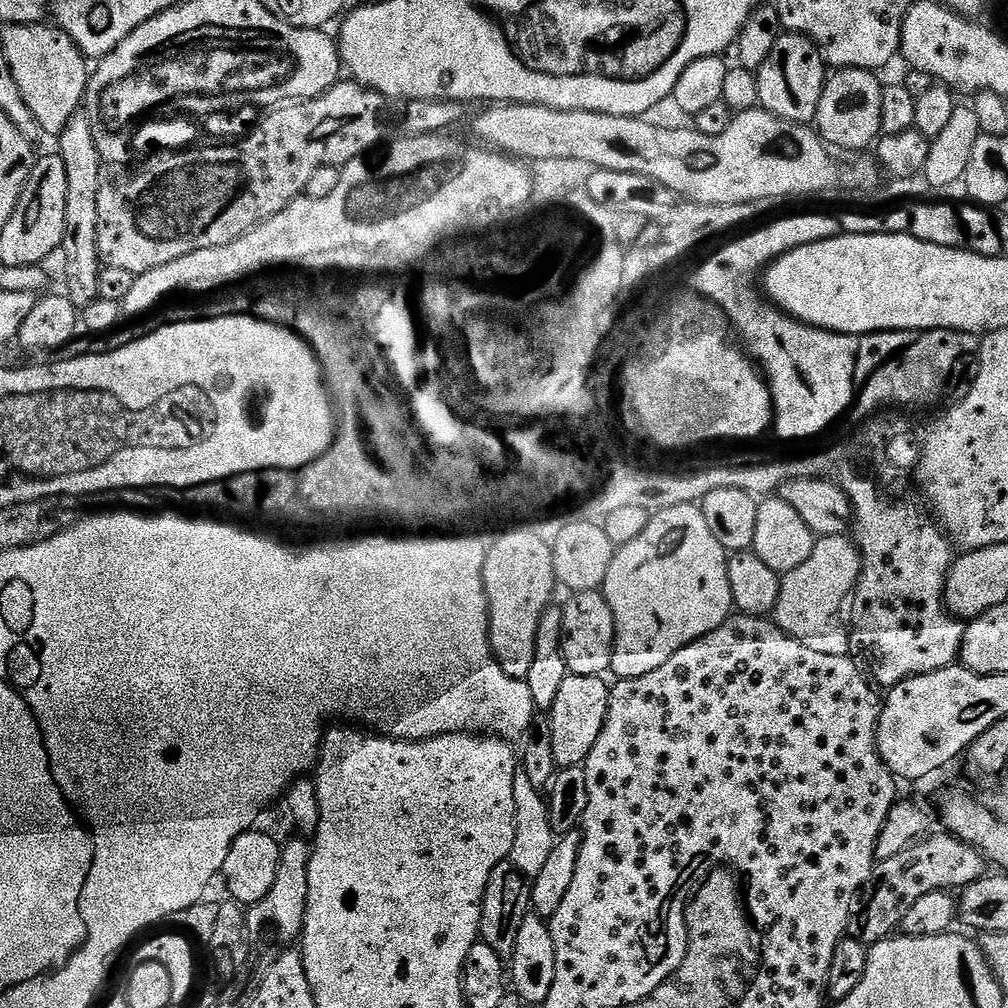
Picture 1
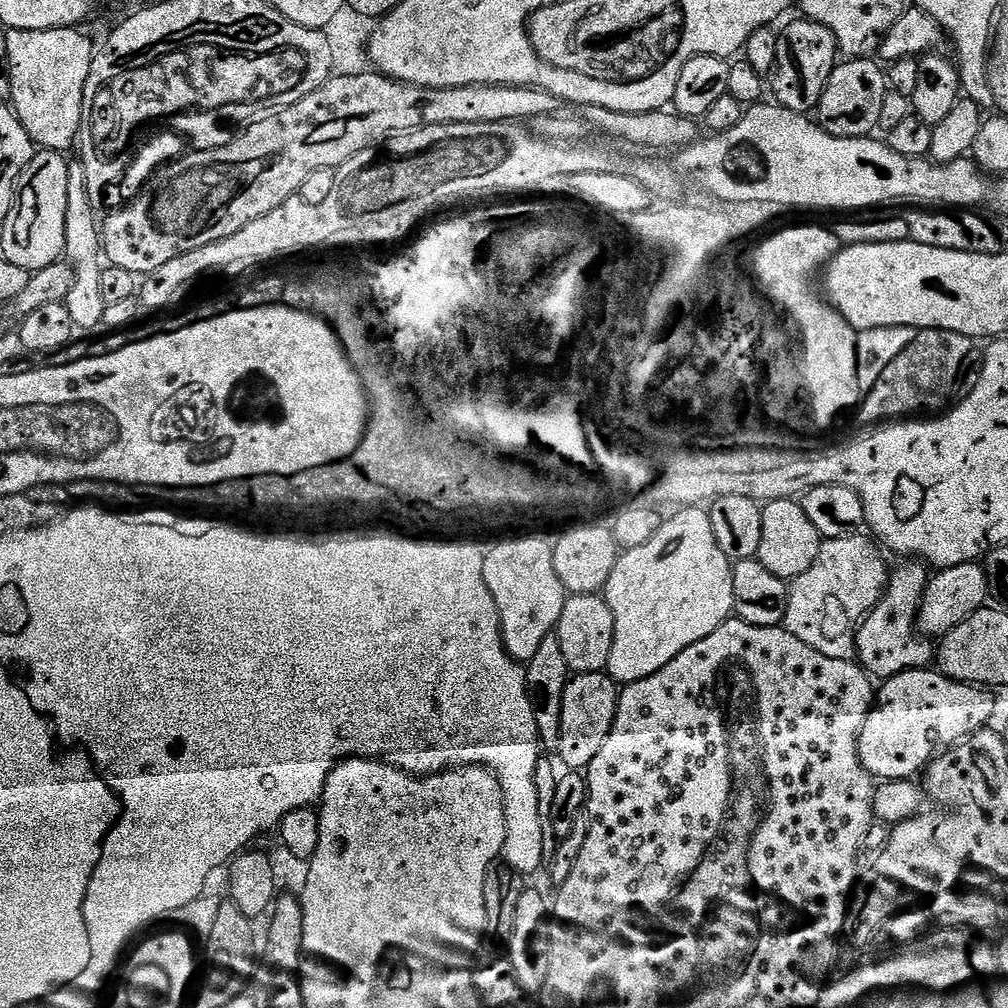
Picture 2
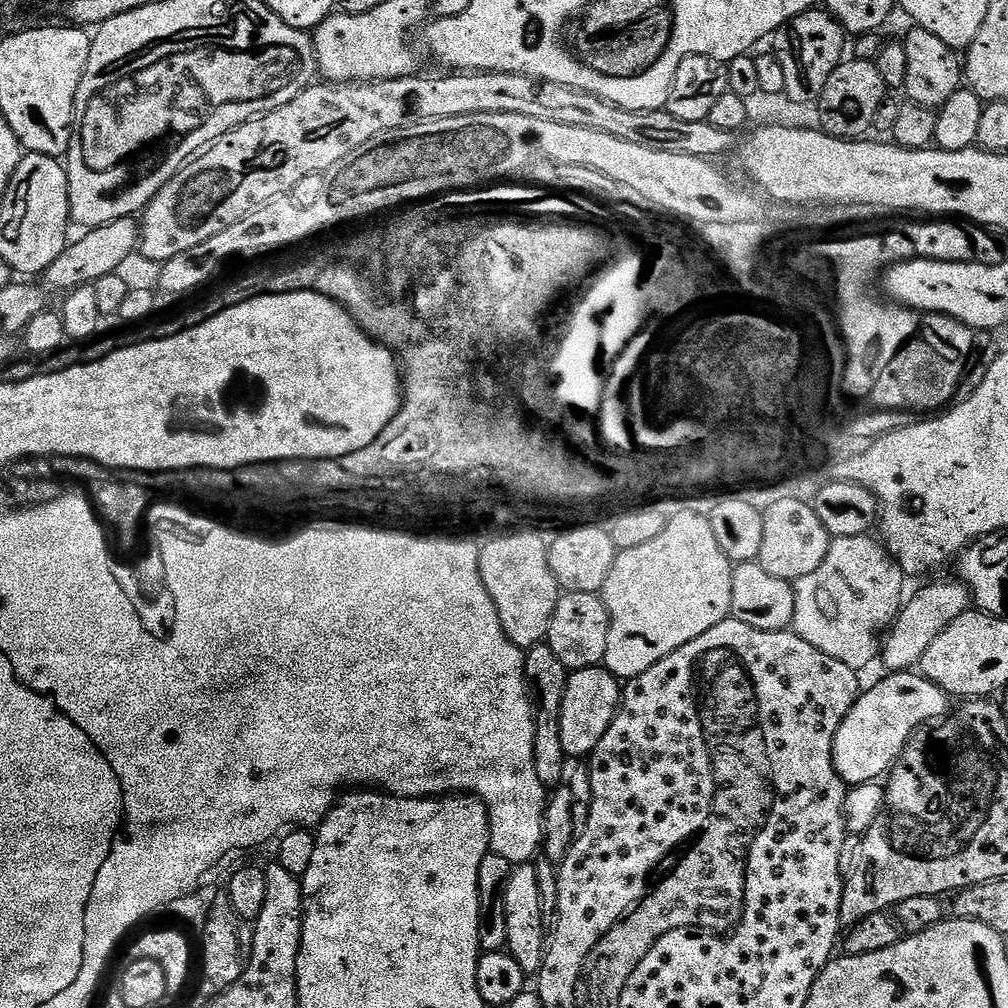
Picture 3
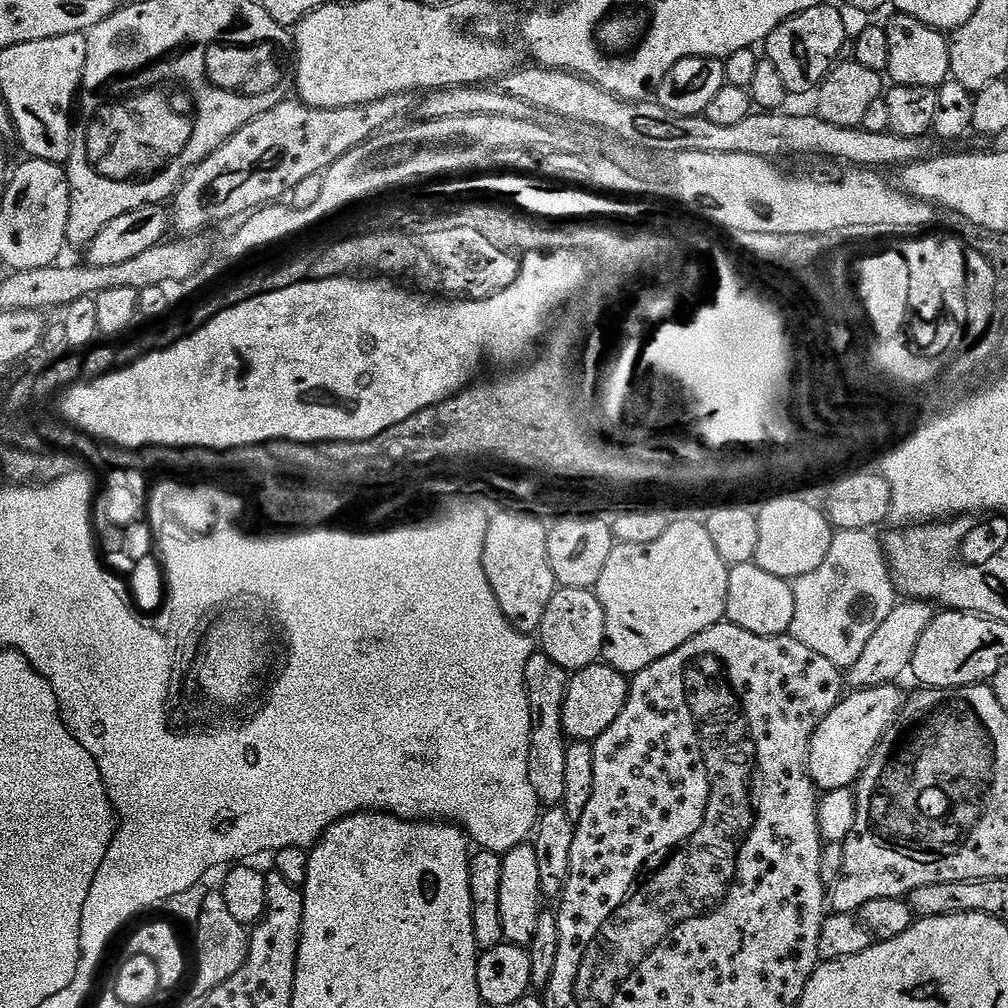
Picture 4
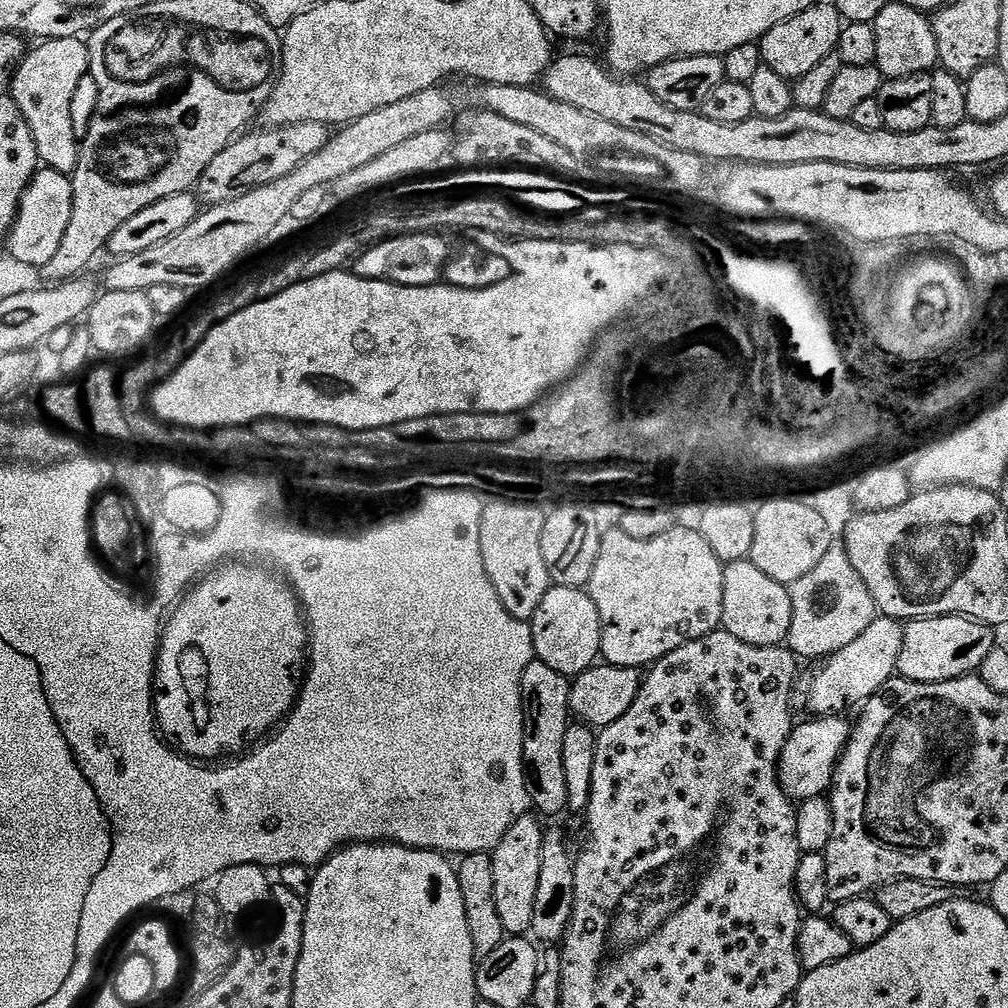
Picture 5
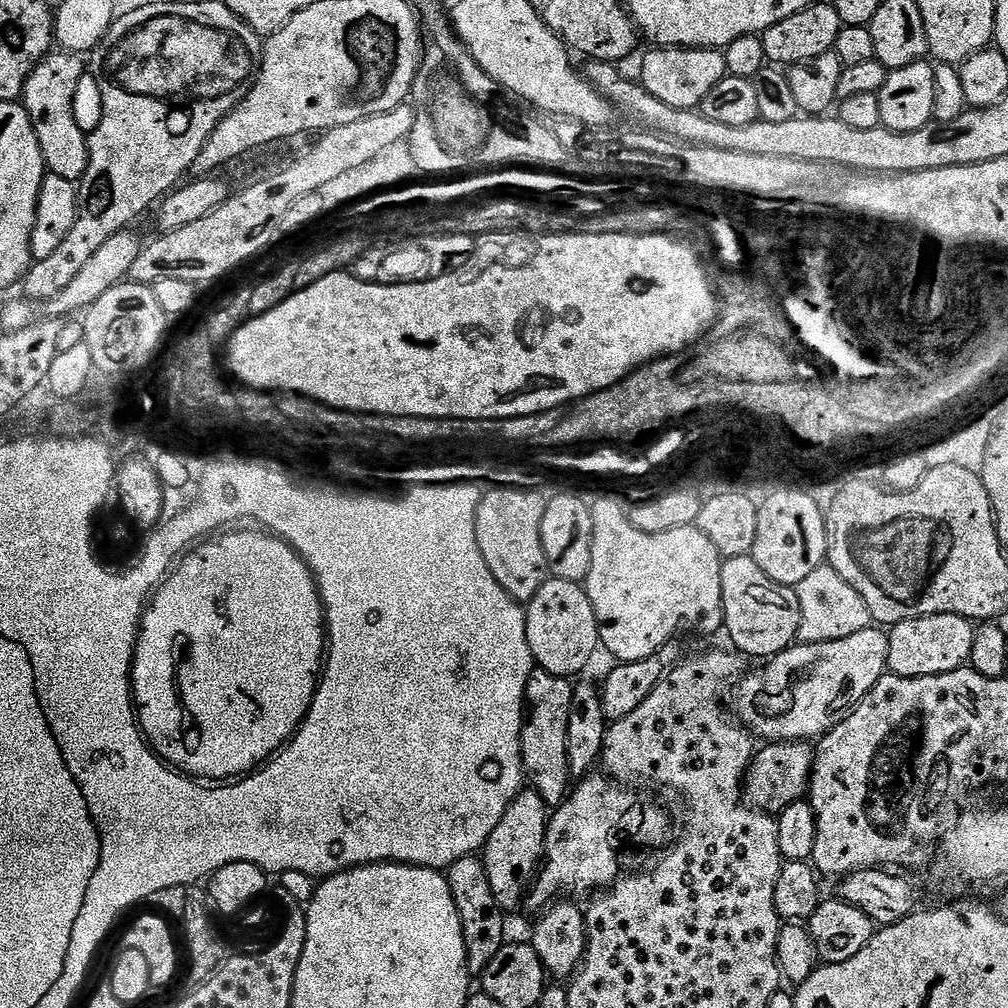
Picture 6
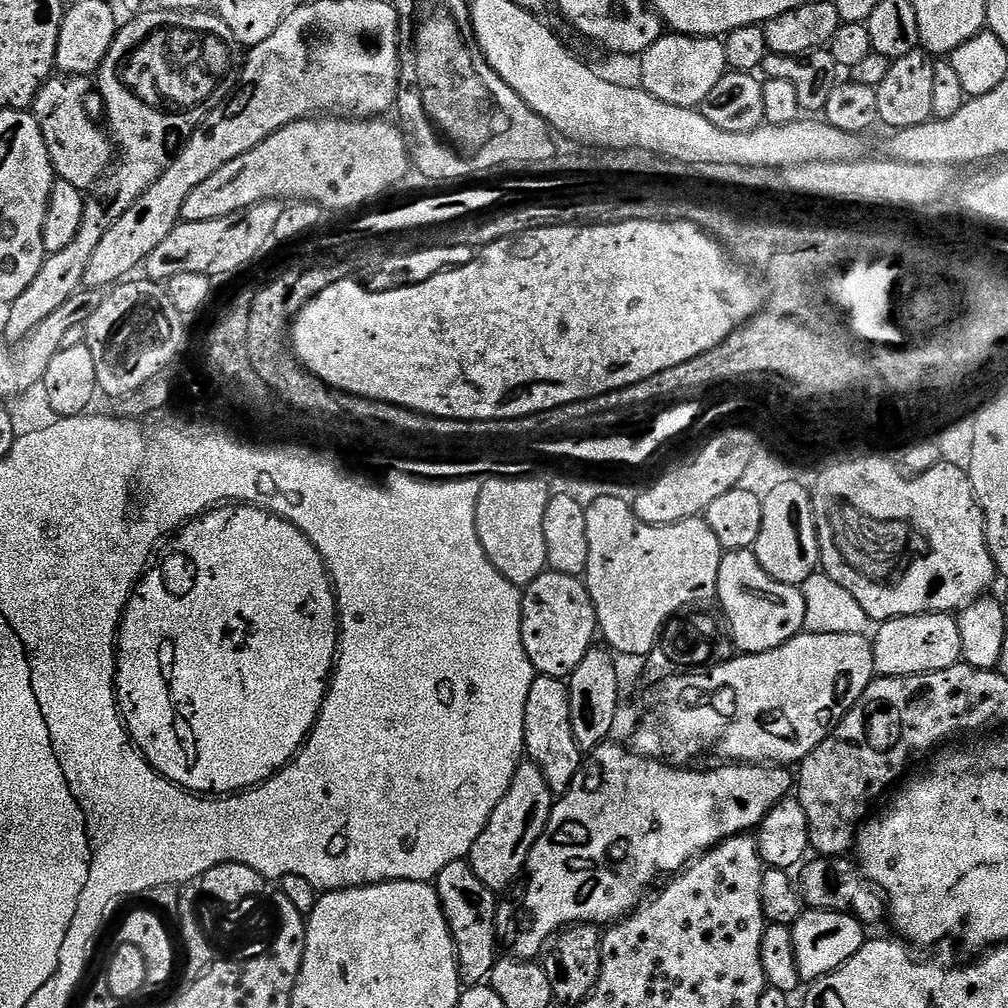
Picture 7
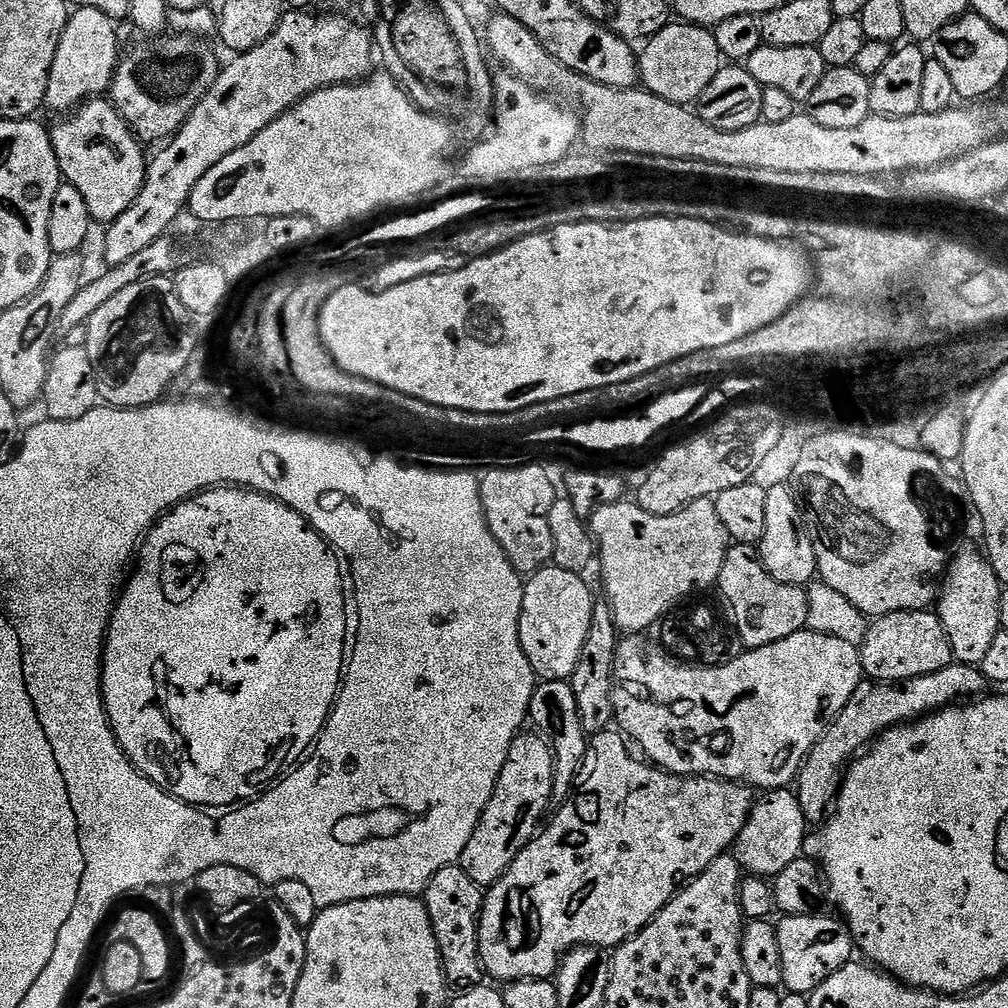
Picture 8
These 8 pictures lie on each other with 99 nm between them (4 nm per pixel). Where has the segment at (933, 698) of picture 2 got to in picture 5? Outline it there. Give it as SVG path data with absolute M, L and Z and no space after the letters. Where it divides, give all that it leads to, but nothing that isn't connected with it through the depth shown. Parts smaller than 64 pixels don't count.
M843 715L821 716L811 718L805 724L797 723L792 729L792 736L788 739L780 755L780 785L784 788L789 800L803 802L810 798L824 796L831 789L832 779L836 773L836 766L844 754L848 739L852 736L853 725L844 721Z

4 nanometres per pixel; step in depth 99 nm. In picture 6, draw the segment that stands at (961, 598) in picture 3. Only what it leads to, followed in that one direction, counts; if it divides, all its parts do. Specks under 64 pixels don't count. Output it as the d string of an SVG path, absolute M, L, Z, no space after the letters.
M870 626L858 634L850 634L850 638L838 638L834 642L821 644L797 642L786 651L771 657L765 664L768 664L765 668L752 673L749 671L739 681L741 682L739 719L749 732L764 742L812 742L841 724L859 706L862 698L870 694L872 687L886 675L888 632Z

